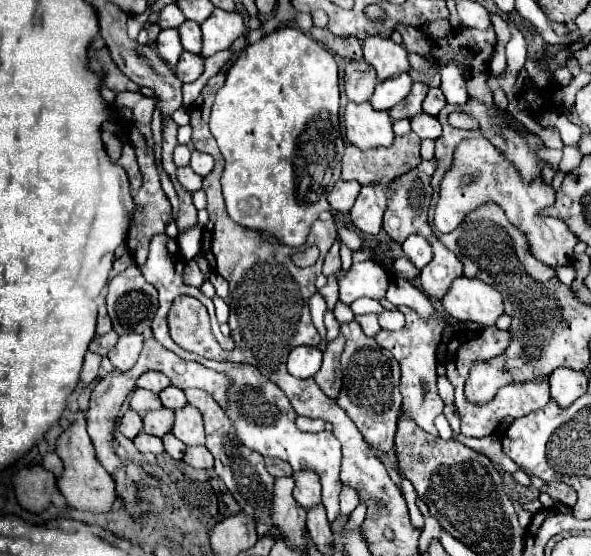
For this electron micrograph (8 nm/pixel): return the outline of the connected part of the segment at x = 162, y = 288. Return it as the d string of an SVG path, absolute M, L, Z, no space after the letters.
M157 233L157 235L153 235L151 237L151 243L149 243L149 255L147 255L147 261L139 267L141 269L141 273L143 273L143 277L159 291L159 309L157 309L157 313L155 313L155 319L153 319L153 333L155 333L155 339L163 345L163 347L167 347L167 349L171 349L173 353L177 353L179 357L183 357L183 359L193 359L193 355L191 353L187 353L187 351L183 351L173 339L171 339L171 335L169 335L169 329L165 329L165 321L167 321L167 313L169 313L169 309L171 309L171 303L175 301L175 297L179 297L179 295L189 295L189 297L195 297L195 299L199 299L199 301L205 305L211 322L211 330L215 338L217 339L219 345L226 351L231 351L234 349L235 344L233 344L233 339L230 336L224 336L220 330L220 324L217 320L215 307L211 298L206 297L197 287L189 287L189 285L185 285L183 283L183 279L181 279L181 271L183 271L183 265L185 265L185 261L183 261L183 255L179 253L179 247L177 247L177 241L175 239L171 239L171 237L167 237L165 233Z

